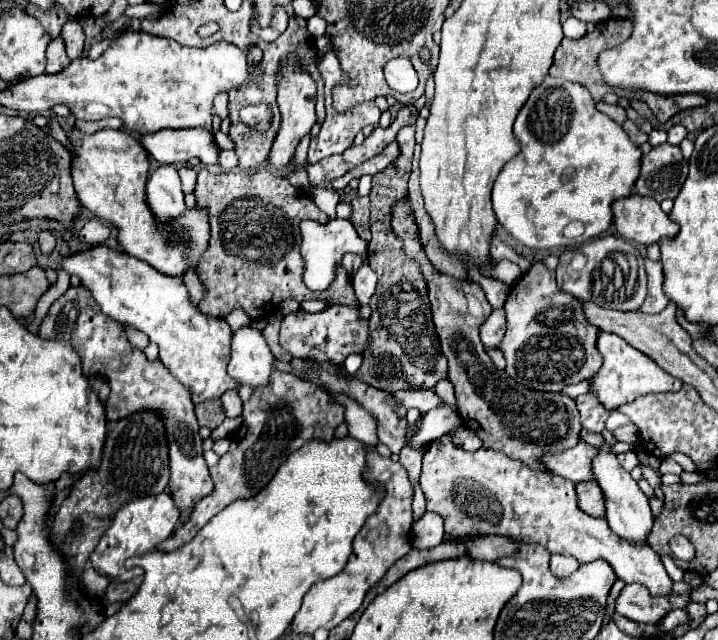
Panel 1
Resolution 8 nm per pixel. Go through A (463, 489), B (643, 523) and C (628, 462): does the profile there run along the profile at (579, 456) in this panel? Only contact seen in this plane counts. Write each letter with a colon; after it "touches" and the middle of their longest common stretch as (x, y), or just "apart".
A: touches (559, 476)
B: touches (591, 464)
C: apart

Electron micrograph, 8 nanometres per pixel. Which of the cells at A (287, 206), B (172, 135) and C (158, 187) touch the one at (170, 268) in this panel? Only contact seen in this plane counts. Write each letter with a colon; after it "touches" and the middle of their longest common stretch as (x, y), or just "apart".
A: touches (209, 232)
B: touches (143, 146)
C: touches (152, 212)

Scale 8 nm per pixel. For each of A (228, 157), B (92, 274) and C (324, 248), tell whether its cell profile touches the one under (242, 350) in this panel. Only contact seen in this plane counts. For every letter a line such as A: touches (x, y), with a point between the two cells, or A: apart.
A: apart
B: touches (228, 361)
C: apart

